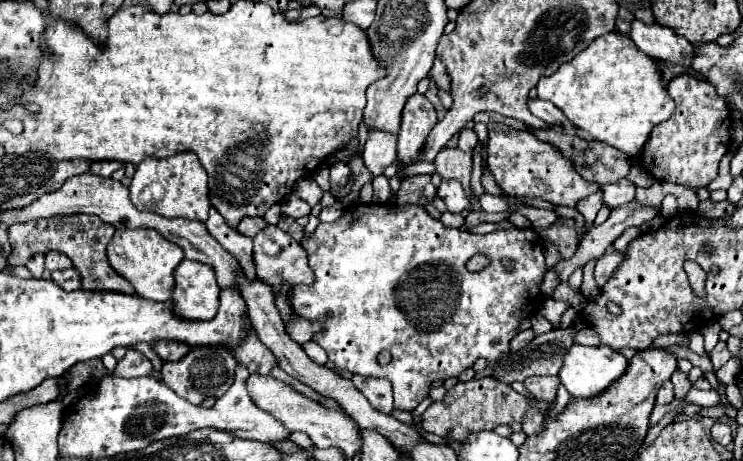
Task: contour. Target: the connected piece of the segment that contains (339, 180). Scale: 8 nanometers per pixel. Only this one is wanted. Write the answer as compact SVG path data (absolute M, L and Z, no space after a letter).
M338 162L338 164L334 164L334 166L330 168L332 188L344 188L344 186L348 184L348 180L350 180L350 168L348 168L348 164Z

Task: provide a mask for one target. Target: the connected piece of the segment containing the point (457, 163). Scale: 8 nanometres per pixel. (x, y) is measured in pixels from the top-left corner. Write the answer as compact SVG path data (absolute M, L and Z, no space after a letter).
M444 148L436 160L436 172L442 176L442 178L454 178L458 180L464 190L466 190L466 196L472 198L472 186L470 186L470 176L472 176L472 154L468 152L462 152L458 148Z

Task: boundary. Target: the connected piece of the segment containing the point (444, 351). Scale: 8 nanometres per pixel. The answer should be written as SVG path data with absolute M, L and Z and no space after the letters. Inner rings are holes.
M358 204L348 208L336 222L332 224L318 224L316 232L304 242L302 242L304 250L308 252L308 262L310 268L314 270L314 284L312 286L294 286L292 292L292 308L296 314L308 318L308 320L316 320L324 326L324 332L320 332L314 342L318 342L326 354L328 360L334 368L338 370L350 370L352 374L360 374L360 376L372 376L372 378L386 378L392 382L394 388L394 408L398 410L406 410L412 412L428 394L432 380L446 380L446 378L456 378L460 376L460 372L464 372L466 368L472 368L474 362L478 358L486 358L488 362L496 362L498 358L506 356L510 352L510 340L518 334L518 328L522 324L524 318L528 318L532 312L538 310L540 302L542 302L542 292L540 292L540 284L544 278L544 272L548 270L544 264L544 240L538 236L538 232L534 228L508 228L508 230L494 230L490 234L484 236L476 236L466 232L464 228L446 228L440 220L434 220L422 206L406 206L406 208L396 208L390 204ZM474 254L484 254L488 256L492 262L480 270L480 272L468 272L466 270L466 262L474 256ZM502 258L512 258L514 268L506 270L502 264ZM500 338L500 344L494 344L494 340ZM382 350L388 350L392 354L392 362L388 366L380 366L378 364L378 354Z

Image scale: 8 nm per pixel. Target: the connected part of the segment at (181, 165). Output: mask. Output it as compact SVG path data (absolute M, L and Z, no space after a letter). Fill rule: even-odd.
M180 152L170 158L148 158L136 166L136 174L130 184L132 204L140 210L156 212L164 218L190 218L208 220L208 176L194 152ZM204 216L204 218L196 218Z

